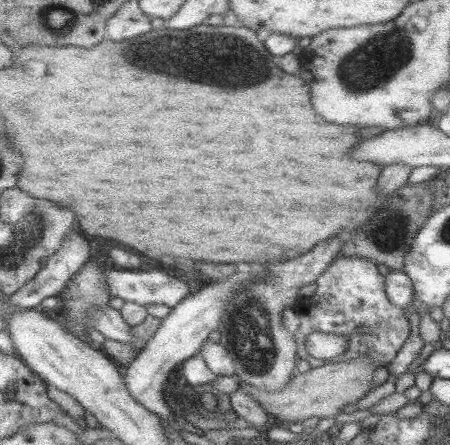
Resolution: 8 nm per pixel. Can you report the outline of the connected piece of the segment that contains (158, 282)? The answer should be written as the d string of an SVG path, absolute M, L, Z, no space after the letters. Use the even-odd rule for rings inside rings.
M110 265L104 274L109 293L124 302L136 302L145 306L149 303L166 304L173 308L191 294L187 278L182 275L171 276L165 269L140 271Z

